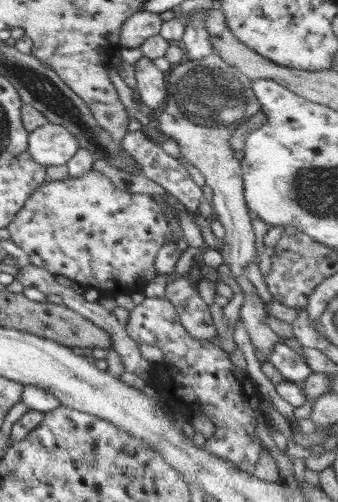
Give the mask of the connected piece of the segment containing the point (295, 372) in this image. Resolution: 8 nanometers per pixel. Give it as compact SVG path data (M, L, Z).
M276 343L272 353L274 367L280 371L284 380L304 381L313 372L306 360L287 344Z

